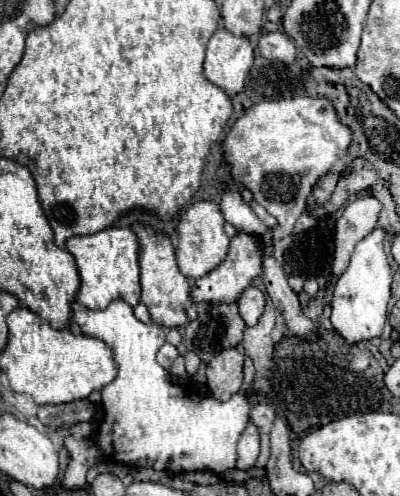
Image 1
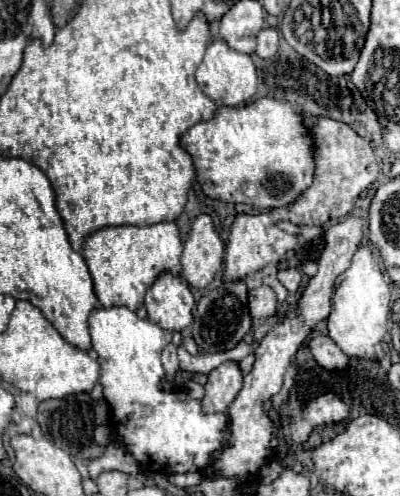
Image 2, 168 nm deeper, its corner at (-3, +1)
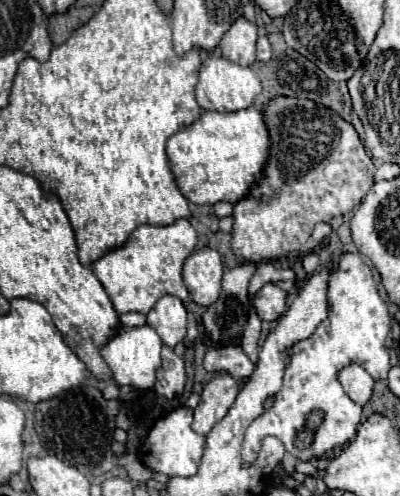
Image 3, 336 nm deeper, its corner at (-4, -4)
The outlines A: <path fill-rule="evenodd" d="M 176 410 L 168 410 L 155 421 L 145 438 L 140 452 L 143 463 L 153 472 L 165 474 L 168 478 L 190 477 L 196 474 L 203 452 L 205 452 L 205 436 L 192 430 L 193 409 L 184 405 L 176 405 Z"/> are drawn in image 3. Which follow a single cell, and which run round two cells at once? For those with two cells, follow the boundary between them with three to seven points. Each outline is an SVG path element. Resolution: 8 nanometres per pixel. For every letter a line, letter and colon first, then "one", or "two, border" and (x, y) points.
A: one

